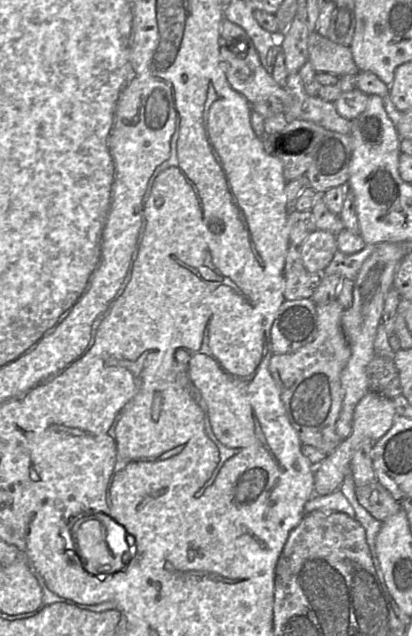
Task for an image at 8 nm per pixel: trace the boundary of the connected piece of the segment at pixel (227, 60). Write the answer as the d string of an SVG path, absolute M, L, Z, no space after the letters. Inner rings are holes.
M248 36L236 42L221 41L220 60L230 86L250 105L269 96L275 96L284 106L291 103L290 93L279 86L262 66L254 43Z

